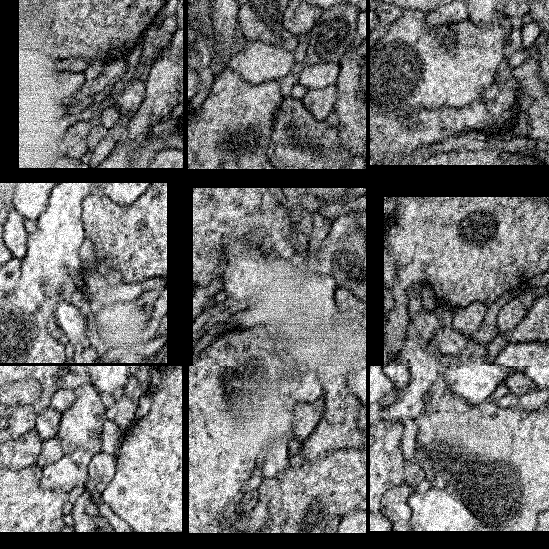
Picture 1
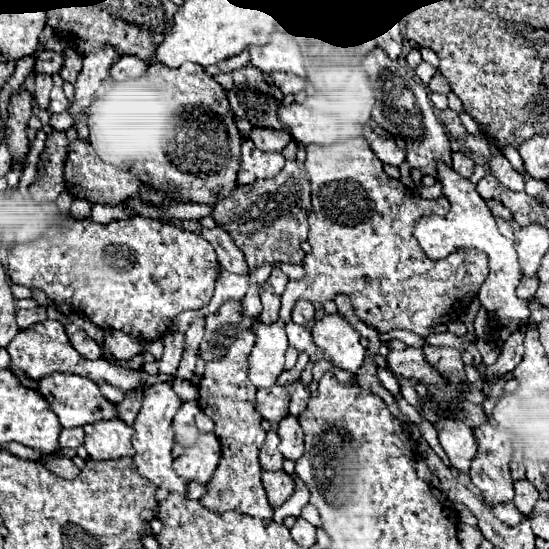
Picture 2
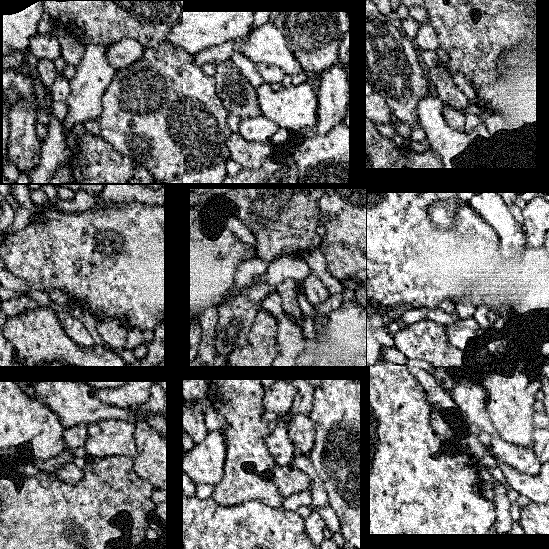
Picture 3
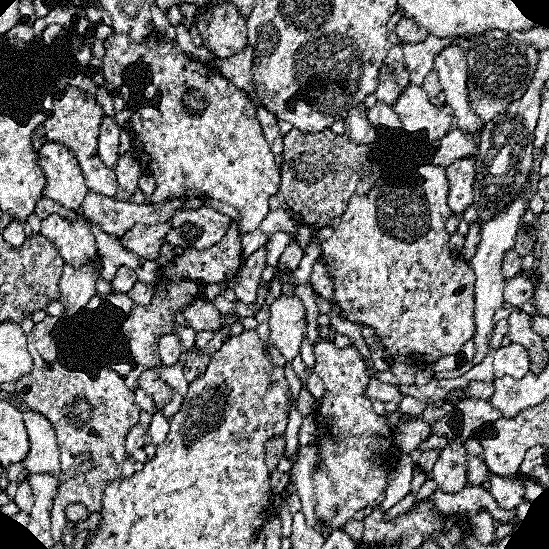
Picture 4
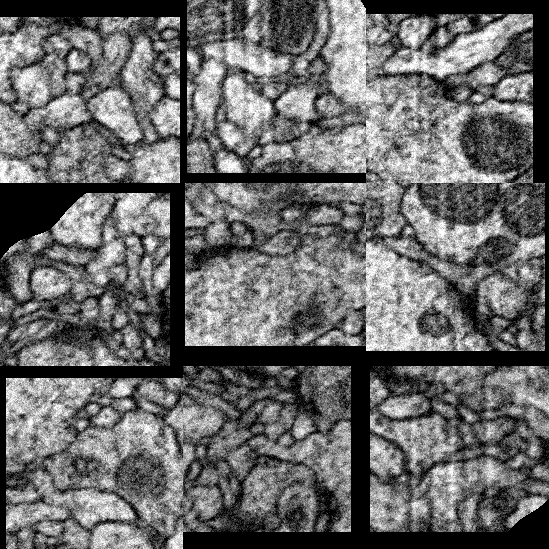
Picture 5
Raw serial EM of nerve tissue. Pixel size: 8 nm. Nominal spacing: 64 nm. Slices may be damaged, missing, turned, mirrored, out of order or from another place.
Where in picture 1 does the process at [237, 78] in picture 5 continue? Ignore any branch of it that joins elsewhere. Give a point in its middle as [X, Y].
[256, 62]

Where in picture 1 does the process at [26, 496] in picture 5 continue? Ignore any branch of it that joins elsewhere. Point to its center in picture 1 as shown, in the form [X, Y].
[302, 501]

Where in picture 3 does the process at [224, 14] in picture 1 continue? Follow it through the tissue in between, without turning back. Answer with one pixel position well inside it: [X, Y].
[335, 93]

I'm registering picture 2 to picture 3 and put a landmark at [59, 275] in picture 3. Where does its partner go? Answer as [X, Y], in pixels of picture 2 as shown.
[67, 287]

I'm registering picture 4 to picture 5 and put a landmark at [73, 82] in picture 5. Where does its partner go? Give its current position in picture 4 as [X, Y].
[103, 282]

